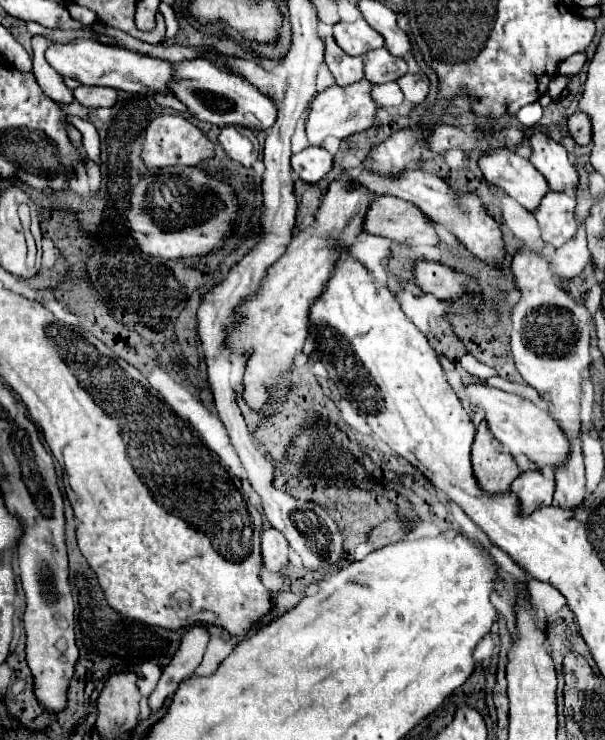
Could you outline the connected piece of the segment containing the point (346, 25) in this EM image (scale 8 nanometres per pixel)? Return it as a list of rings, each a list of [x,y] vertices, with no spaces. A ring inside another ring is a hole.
[[[363,18],[355,22],[339,22],[333,26],[333,36],[337,44],[351,56],[363,56],[373,48],[385,44],[383,36],[375,32]]]

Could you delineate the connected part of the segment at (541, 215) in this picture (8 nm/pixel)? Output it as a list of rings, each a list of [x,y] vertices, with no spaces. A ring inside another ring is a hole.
[[[549,192],[533,212],[543,240],[553,248],[563,246],[577,234],[579,226],[575,220],[575,206],[577,202],[573,196],[565,192]]]

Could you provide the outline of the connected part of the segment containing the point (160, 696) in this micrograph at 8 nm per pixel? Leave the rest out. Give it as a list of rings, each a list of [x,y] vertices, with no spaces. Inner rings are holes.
[[[193,626],[185,632],[181,646],[173,654],[169,666],[163,670],[163,674],[159,678],[157,688],[149,696],[149,708],[153,712],[161,710],[165,700],[177,692],[179,684],[193,676],[195,668],[201,664],[207,642],[209,642],[209,634],[203,626]]]

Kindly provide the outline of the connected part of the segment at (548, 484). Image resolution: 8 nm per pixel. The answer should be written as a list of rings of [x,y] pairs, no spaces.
[[[531,470],[523,472],[513,484],[511,492],[517,492],[519,500],[523,500],[523,508],[527,512],[533,512],[539,506],[553,504],[553,492],[555,492],[555,480],[547,478],[545,474]]]

